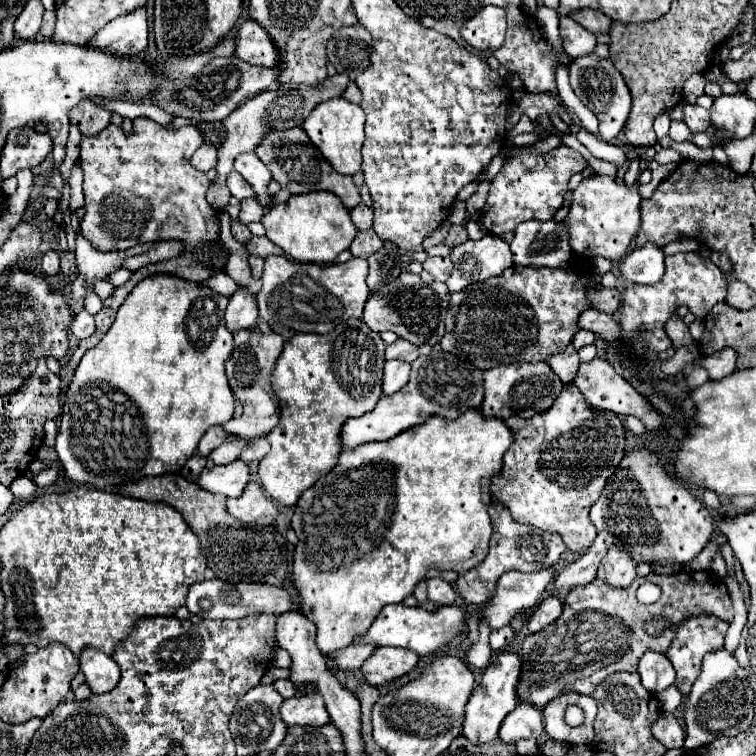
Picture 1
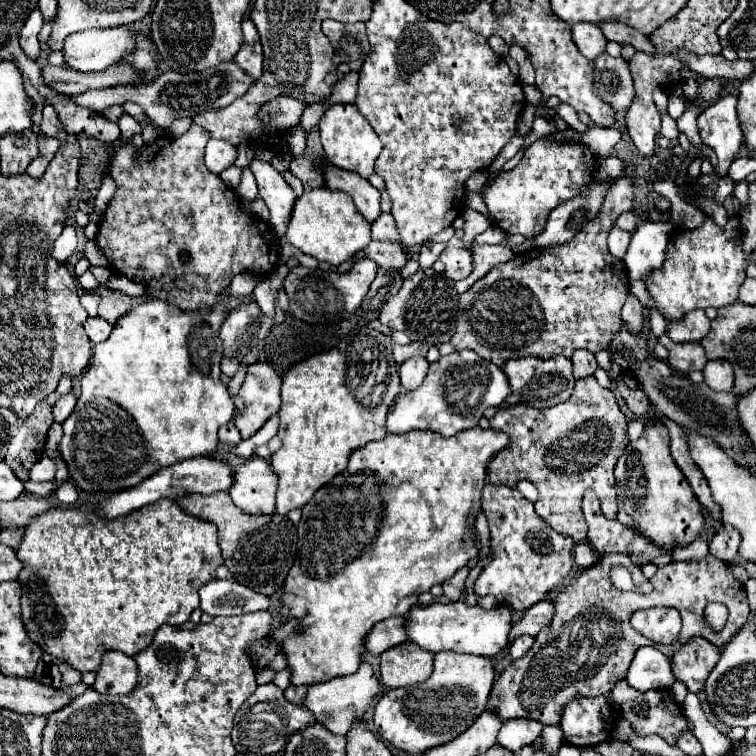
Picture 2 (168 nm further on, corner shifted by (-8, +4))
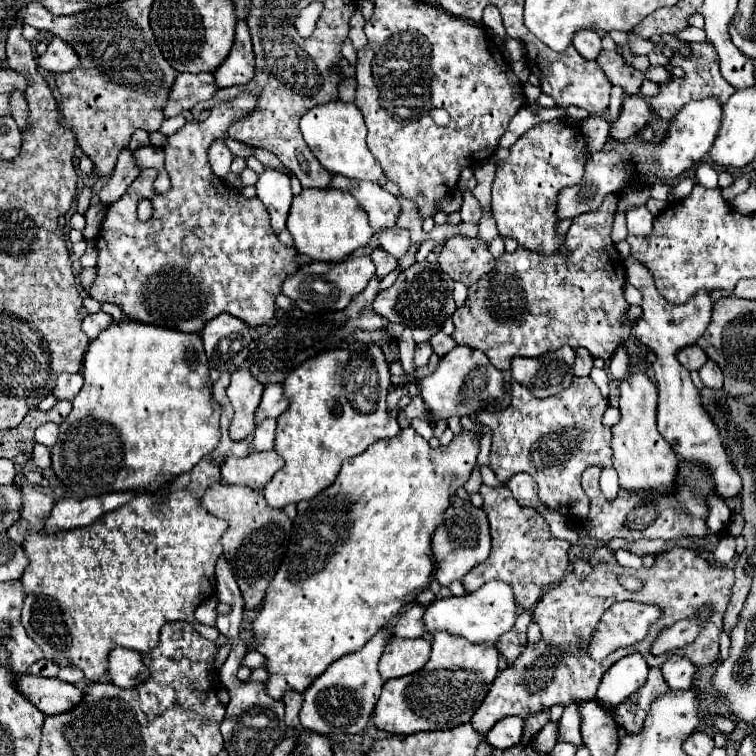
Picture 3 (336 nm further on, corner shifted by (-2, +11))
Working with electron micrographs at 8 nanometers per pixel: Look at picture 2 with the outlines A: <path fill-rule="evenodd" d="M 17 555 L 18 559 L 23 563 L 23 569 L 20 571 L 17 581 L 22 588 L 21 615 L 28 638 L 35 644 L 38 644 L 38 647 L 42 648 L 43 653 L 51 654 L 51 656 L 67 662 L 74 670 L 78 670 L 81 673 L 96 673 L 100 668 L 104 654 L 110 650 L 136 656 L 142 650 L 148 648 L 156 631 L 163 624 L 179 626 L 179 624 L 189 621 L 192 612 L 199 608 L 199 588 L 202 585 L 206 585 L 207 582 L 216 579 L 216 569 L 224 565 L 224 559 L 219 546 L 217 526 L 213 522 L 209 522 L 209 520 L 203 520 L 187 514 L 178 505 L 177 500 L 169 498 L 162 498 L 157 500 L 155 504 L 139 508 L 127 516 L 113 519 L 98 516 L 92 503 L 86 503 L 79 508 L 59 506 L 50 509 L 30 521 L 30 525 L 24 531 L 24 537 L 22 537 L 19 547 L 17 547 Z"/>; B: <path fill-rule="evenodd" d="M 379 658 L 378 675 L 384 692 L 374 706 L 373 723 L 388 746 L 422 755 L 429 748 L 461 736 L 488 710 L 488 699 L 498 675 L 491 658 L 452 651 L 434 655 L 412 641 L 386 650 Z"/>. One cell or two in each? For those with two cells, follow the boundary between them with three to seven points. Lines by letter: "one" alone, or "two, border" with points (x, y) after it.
A: one
B: two, border (434, 655), (433, 669), (431, 674), (424, 680), (414, 685), (384, 690)

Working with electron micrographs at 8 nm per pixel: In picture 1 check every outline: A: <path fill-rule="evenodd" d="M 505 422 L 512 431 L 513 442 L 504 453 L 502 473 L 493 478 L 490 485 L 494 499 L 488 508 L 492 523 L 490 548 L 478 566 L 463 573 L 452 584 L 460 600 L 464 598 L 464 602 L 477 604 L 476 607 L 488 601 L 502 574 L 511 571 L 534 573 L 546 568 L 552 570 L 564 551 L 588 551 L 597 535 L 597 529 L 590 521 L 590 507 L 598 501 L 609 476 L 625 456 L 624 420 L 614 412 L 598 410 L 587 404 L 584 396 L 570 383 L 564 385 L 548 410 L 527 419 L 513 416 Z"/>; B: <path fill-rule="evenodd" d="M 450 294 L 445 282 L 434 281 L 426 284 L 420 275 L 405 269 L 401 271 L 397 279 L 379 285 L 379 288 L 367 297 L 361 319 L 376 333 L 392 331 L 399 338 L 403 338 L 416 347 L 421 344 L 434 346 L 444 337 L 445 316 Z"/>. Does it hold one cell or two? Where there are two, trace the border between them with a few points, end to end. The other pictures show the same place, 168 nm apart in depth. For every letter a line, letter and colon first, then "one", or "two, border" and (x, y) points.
A: two, border (494, 500), (500, 502), (516, 521), (529, 523), (542, 530), (556, 533), (567, 549)
B: one

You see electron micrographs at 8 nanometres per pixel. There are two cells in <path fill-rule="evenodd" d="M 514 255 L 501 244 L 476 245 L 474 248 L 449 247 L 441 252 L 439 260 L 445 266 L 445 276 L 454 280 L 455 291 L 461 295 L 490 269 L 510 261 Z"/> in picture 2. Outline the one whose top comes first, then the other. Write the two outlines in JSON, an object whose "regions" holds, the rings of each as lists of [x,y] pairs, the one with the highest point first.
{"regions":[[[[495,244],[476,245],[476,247],[472,248],[472,255],[474,271],[465,280],[455,283],[455,291],[459,292],[459,295],[466,292],[474,282],[486,276],[490,269],[510,261],[515,254],[509,248],[501,244]]],[[[449,247],[439,257],[445,266],[445,276],[454,283],[465,280],[474,271],[471,247]]]]}

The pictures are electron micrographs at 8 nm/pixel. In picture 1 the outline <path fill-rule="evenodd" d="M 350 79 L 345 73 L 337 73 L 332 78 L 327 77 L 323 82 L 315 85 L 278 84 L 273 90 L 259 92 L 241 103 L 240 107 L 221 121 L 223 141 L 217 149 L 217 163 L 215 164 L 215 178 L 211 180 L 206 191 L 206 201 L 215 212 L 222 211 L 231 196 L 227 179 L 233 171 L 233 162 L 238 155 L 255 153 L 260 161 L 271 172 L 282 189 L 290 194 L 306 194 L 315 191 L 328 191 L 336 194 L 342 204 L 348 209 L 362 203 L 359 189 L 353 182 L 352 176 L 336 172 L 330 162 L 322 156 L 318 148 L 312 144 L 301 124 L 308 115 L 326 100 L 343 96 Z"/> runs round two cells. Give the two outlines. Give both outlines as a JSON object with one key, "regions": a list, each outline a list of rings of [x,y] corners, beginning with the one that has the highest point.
{"regions":[[[[337,73],[332,78],[327,77],[323,82],[315,85],[278,84],[273,90],[259,92],[259,94],[246,99],[240,107],[233,110],[224,121],[221,121],[220,125],[223,131],[223,141],[219,143],[217,149],[215,178],[211,180],[210,187],[206,191],[206,201],[210,207],[218,212],[228,204],[231,192],[227,185],[227,179],[233,171],[233,162],[238,155],[254,151],[269,129],[286,130],[301,126],[317,107],[317,104],[343,96],[349,82],[350,79],[345,73]]],[[[301,126],[286,130],[267,130],[252,152],[257,154],[260,161],[271,172],[272,179],[290,194],[298,195],[315,191],[332,192],[348,209],[355,208],[355,205],[363,202],[352,176],[336,172],[318,148],[312,144],[310,137],[306,135],[306,131]]]]}

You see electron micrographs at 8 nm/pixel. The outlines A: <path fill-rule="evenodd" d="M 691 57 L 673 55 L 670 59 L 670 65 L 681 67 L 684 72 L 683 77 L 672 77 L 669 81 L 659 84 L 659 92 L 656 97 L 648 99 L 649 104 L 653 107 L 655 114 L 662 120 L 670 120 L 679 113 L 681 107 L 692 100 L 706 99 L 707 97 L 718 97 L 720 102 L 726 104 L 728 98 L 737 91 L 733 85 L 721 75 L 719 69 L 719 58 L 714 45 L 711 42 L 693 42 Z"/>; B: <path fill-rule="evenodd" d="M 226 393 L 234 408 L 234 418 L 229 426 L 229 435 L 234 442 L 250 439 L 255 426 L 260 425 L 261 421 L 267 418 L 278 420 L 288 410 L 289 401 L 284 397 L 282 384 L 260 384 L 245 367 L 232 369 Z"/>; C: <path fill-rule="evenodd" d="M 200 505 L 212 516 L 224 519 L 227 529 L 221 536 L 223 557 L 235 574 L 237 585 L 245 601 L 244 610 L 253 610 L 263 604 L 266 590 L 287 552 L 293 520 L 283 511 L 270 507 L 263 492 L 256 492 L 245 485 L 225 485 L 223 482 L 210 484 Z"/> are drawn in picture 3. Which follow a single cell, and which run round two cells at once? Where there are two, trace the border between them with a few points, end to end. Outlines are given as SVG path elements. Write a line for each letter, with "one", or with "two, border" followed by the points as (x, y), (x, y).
A: one
B: two, border (265, 385), (254, 413), (255, 425)
C: one

